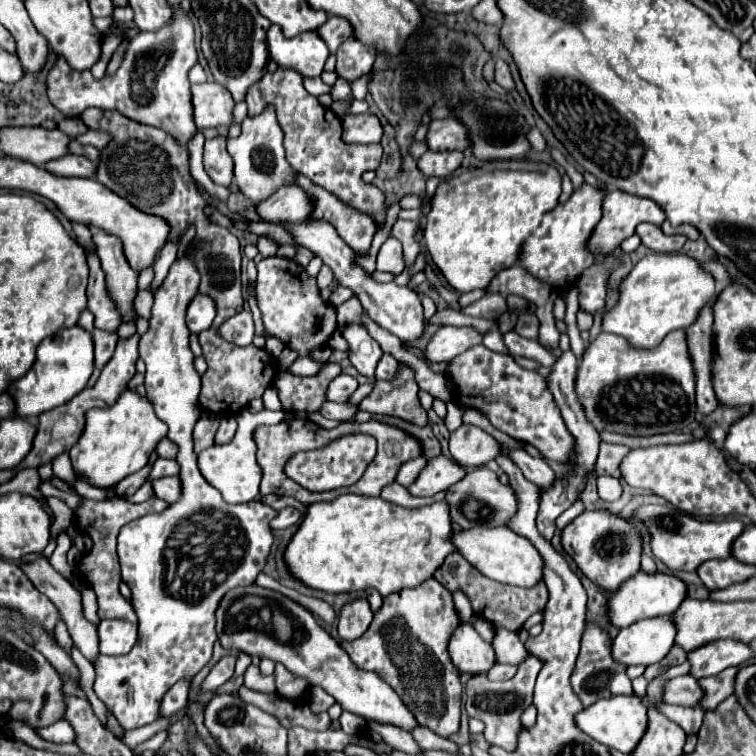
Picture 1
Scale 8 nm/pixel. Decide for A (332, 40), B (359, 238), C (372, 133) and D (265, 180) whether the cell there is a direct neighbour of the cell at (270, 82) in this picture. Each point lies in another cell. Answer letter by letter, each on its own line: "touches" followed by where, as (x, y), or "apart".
A: apart
B: touches (338, 198)
C: touches (352, 143)
D: touches (282, 134)

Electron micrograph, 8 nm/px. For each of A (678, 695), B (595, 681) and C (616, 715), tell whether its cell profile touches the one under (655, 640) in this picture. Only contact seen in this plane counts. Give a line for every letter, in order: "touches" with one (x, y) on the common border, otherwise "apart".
A: apart
B: touches (615, 658)
C: apart

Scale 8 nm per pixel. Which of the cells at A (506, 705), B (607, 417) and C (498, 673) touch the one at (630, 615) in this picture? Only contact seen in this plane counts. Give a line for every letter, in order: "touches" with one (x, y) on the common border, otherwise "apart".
A: apart
B: apart
C: apart

